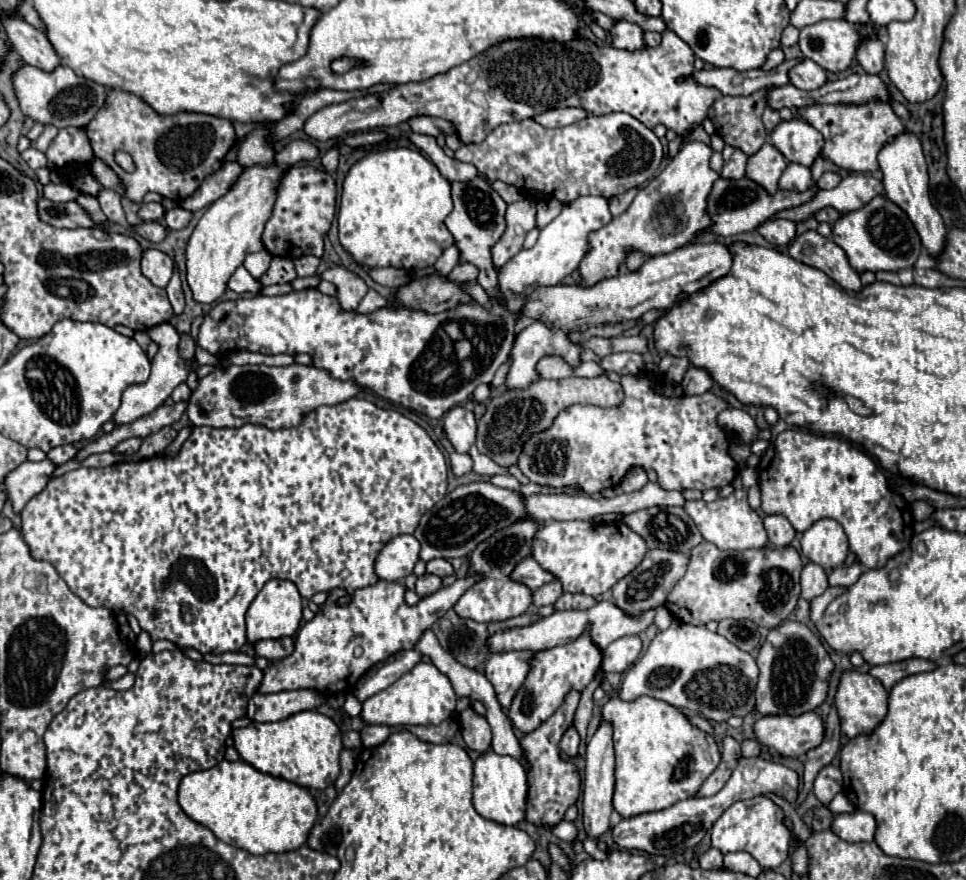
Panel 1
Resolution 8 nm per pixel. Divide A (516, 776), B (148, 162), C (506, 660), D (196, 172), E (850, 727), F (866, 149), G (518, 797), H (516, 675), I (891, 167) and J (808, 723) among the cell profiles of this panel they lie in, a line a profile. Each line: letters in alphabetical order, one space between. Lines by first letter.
A G
B D
C H
E
F
I
J

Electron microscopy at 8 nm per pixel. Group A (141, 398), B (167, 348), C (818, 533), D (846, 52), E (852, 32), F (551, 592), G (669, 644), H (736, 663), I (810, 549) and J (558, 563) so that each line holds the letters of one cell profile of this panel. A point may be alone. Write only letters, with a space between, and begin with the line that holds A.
A B
C I
D E
F
G H
J

